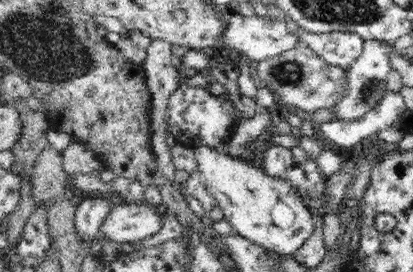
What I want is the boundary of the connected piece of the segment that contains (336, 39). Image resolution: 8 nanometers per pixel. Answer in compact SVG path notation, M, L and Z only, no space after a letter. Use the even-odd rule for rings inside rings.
M284 19L300 45L310 48L325 64L344 69L363 52L365 40L354 32L312 33L304 31L292 19Z

